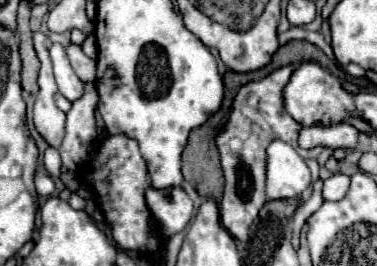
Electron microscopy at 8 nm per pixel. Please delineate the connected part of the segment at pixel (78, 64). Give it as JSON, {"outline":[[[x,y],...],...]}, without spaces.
{"outline":[[[69,44],[67,46],[67,56],[71,60],[71,66],[75,70],[75,74],[79,76],[79,80],[83,84],[87,82],[95,82],[95,60],[87,58],[81,50],[81,46],[75,46],[75,44]]]}

